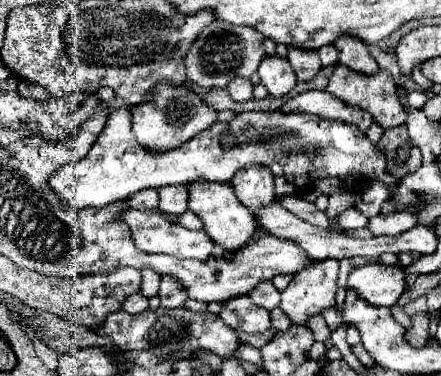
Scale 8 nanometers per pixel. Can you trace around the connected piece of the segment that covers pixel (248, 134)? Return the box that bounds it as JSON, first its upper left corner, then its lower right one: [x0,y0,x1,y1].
[49,109,399,209]

